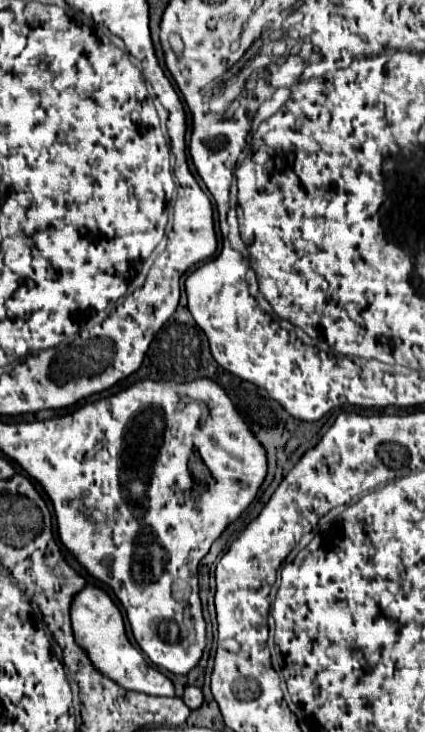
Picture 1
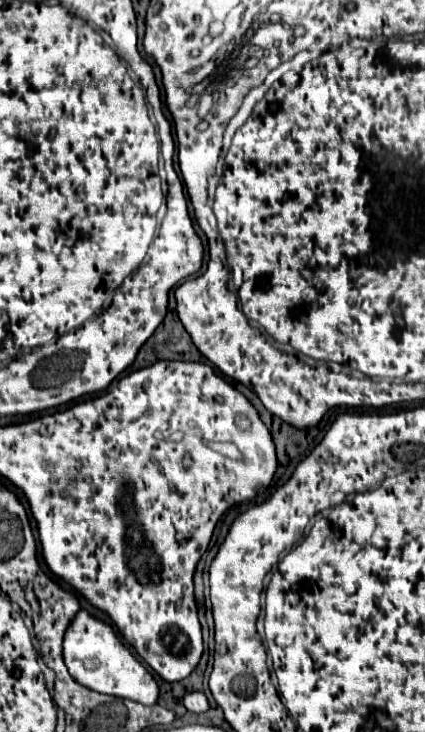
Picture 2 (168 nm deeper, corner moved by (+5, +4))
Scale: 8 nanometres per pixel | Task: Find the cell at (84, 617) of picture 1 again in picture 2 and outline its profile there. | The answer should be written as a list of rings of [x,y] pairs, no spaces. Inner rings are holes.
[[[79,609],[75,621],[67,627],[65,641],[63,641],[63,657],[75,681],[79,681],[81,685],[93,691],[125,697],[125,699],[135,699],[143,705],[153,705],[159,697],[159,685],[155,677],[131,653],[131,649],[125,643],[121,643],[113,625],[93,617],[87,609]]]

